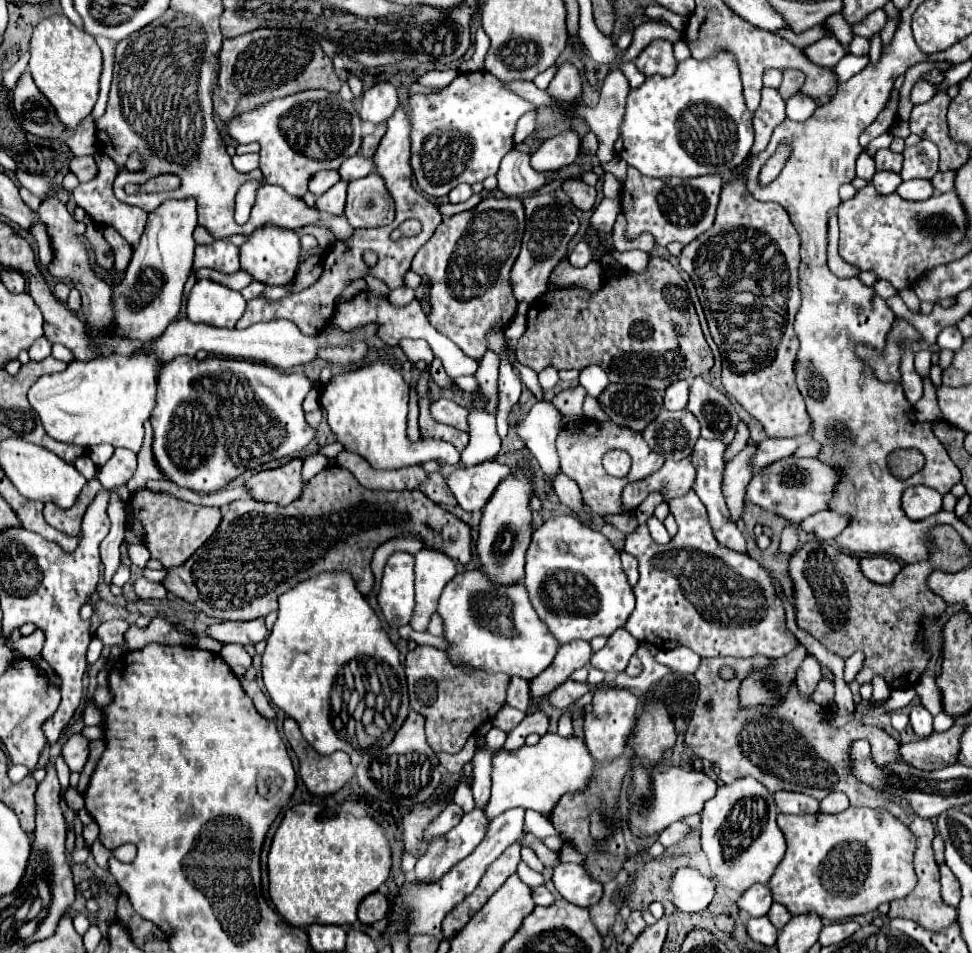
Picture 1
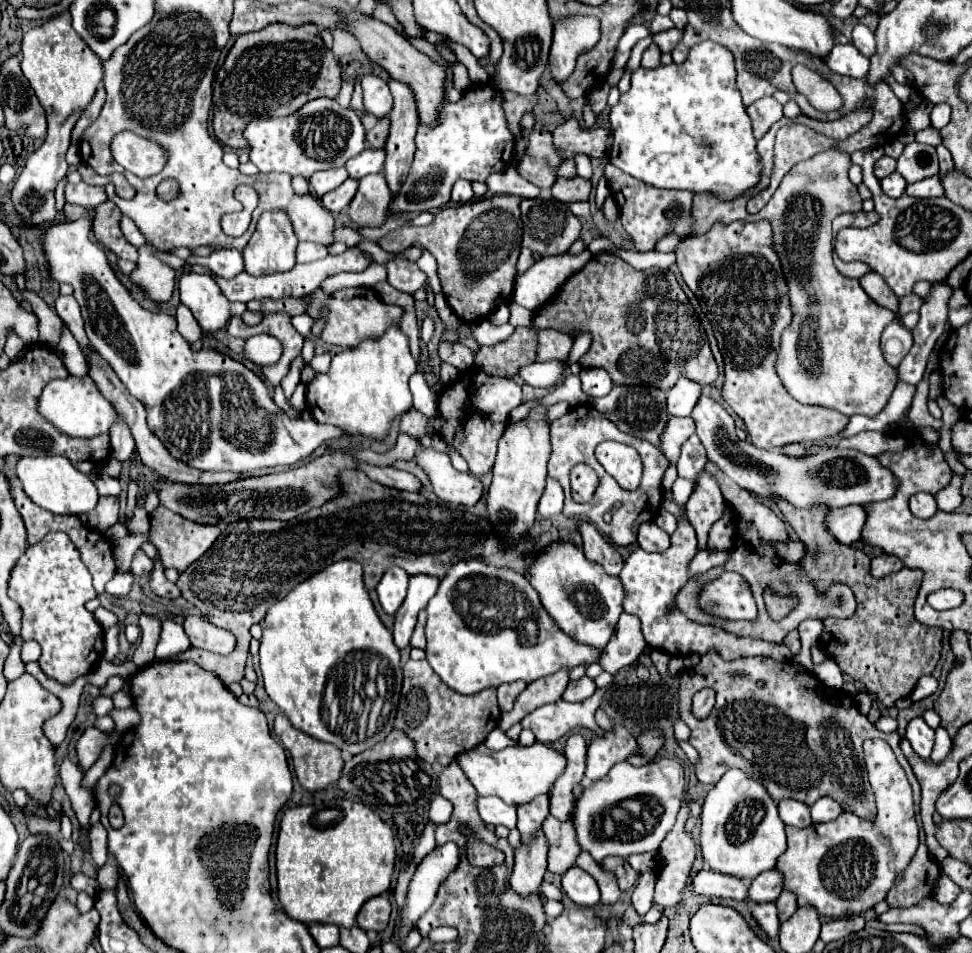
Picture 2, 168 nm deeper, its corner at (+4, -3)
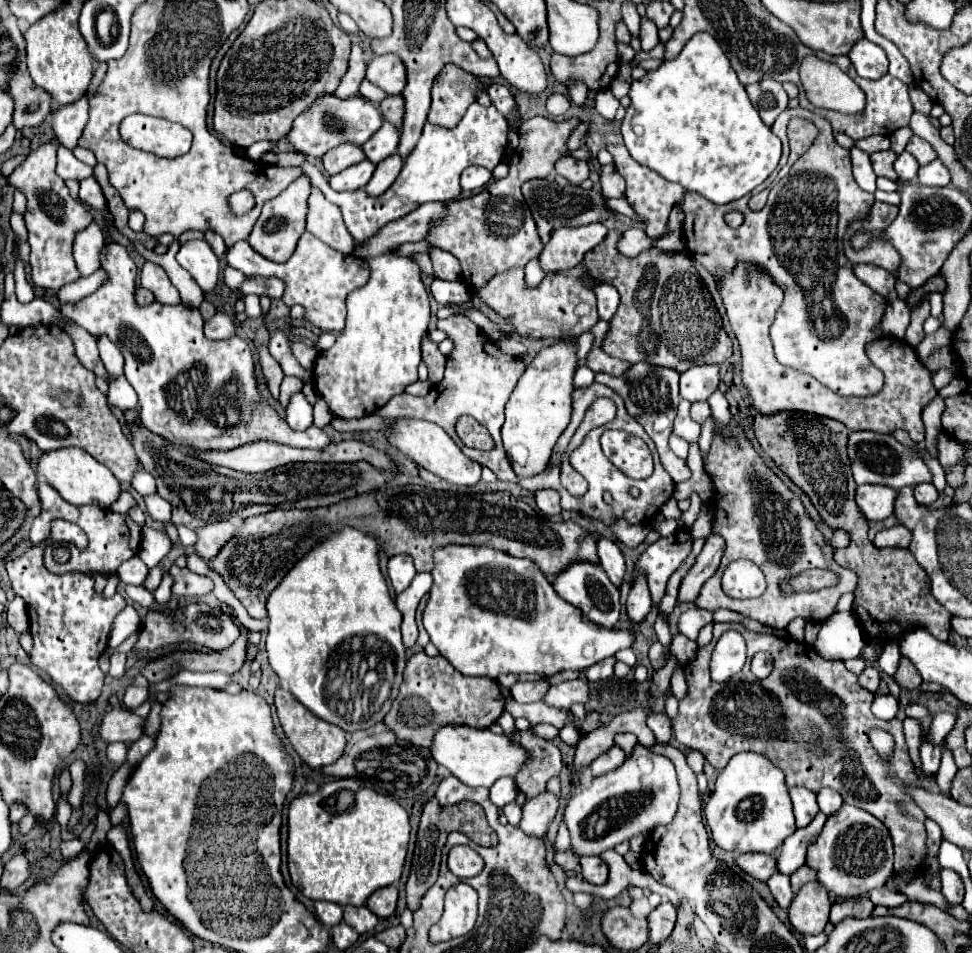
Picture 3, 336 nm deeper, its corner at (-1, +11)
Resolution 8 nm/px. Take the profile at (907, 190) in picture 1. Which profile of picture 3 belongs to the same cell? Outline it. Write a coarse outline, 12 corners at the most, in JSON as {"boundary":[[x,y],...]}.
{"boundary":[[940,160],[920,166],[918,182],[948,186],[950,174]]}

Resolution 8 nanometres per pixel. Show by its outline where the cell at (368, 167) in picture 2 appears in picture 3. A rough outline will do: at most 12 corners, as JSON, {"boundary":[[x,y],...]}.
{"boundary":[[390,122],[362,146],[366,160],[396,152],[400,132]]}

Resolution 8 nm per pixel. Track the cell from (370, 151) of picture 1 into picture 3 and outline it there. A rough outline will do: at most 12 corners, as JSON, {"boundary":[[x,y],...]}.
{"boundary":[[388,96],[380,102],[384,120],[398,130],[404,116],[402,96]]}

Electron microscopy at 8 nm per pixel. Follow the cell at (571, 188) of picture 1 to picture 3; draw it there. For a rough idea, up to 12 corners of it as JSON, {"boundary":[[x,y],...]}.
{"boundary":[[564,156],[556,172],[570,184],[580,186],[588,178],[586,160]]}

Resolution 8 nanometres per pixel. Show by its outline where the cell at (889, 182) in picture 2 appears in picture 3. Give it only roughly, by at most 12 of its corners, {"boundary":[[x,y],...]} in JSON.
{"boundary":[[902,152],[894,162],[900,182],[912,182],[918,174],[918,162]]}

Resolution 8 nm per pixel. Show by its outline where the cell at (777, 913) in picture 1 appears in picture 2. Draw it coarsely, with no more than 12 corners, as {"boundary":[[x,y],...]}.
{"boundary":[[783,890],[777,898],[779,920],[785,922],[797,910],[797,896]]}

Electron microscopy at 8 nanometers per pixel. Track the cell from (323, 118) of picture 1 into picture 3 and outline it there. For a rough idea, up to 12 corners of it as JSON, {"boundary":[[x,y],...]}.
{"boundary":[[316,98],[286,134],[320,158],[344,142],[362,146],[382,126],[366,98]]}

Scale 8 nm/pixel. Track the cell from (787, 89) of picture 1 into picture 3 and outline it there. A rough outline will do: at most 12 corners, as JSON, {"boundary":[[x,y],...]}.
{"boundary":[[802,60],[800,80],[816,108],[854,114],[864,92],[834,62]]}

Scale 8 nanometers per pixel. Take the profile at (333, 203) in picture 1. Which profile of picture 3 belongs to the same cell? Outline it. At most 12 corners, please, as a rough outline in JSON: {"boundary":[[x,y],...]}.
{"boundary":[[362,160],[330,178],[336,192],[368,184],[374,164]]}

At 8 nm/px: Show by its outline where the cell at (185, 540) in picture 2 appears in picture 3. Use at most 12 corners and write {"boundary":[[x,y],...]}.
{"boundary":[[232,520],[196,530],[196,554],[210,560],[234,536]]}

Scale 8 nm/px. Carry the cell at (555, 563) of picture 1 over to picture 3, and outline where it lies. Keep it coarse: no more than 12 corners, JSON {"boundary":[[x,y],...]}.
{"boundary":[[574,562],[556,594],[604,628],[620,618],[620,590],[598,564]]}

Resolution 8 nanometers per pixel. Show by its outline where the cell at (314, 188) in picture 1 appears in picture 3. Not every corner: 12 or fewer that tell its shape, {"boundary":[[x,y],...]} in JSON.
{"boundary":[[342,144],[322,156],[324,170],[334,176],[366,156],[360,146]]}

